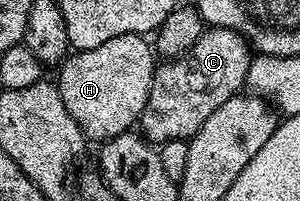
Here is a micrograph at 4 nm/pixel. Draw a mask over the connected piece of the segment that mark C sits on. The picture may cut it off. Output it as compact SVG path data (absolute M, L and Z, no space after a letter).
M217 26L204 32L197 40L197 44L193 44L193 48L189 48L189 52L185 52L180 58L164 61L156 69L149 88L149 100L143 109L141 119L143 137L152 144L191 139L199 131L201 124L205 124L205 120L209 120L209 116L213 116L213 112L217 112L217 108L225 104L225 100L229 100L244 89L252 57L252 47L243 35L238 34L236 30Z

